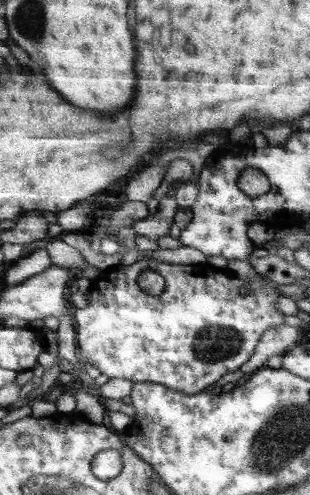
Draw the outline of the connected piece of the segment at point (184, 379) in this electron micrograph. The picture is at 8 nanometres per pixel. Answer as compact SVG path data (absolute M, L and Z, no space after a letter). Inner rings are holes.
M140 258L136 263L132 265L119 265L113 270L107 270L102 273L100 278L91 283L90 294L92 296L92 304L88 308L79 309L73 311L77 323L77 337L80 344L80 350L82 354L82 359L84 361L89 361L95 367L98 367L101 370L101 373L107 375L107 377L113 378L126 378L127 380L132 380L136 383L146 383L153 382L157 384L164 384L173 390L188 393L189 395L194 395L197 393L202 393L205 390L211 389L225 374L229 372L235 372L240 370L243 364L248 364L251 361L251 358L255 357L255 352L257 352L257 346L259 342L262 341L262 337L273 328L283 327L287 324L287 317L279 308L279 300L281 300L281 292L277 288L277 283L272 279L265 278L262 283L257 281L245 281L241 278L236 277L234 274L231 274L229 270L217 270L214 266L209 264L202 265L185 265L185 264L171 264L163 263L156 260L147 261L145 258ZM145 270L153 270L159 272L166 279L166 289L160 296L152 296L147 294L141 284L139 284L139 278ZM241 288L249 289L249 294L243 296L240 290Z

